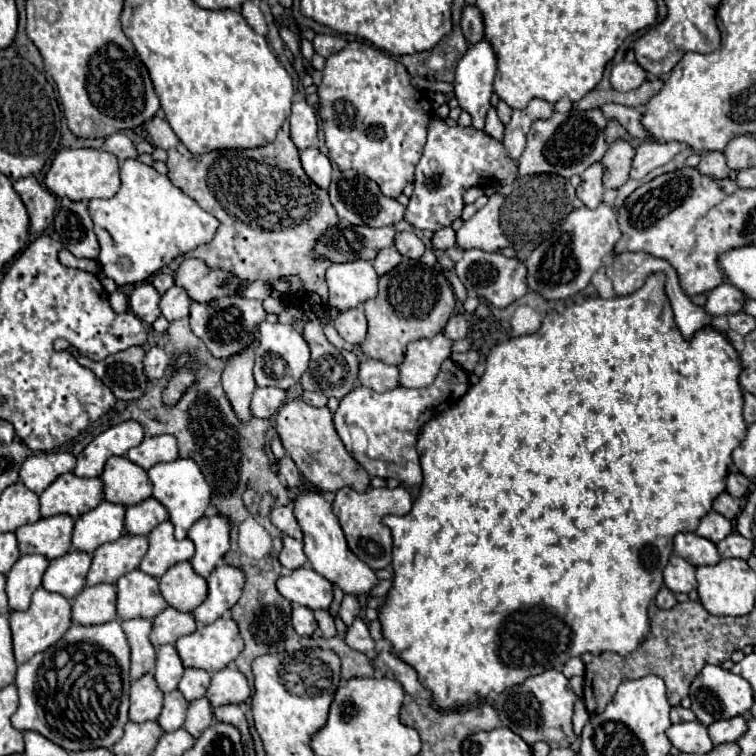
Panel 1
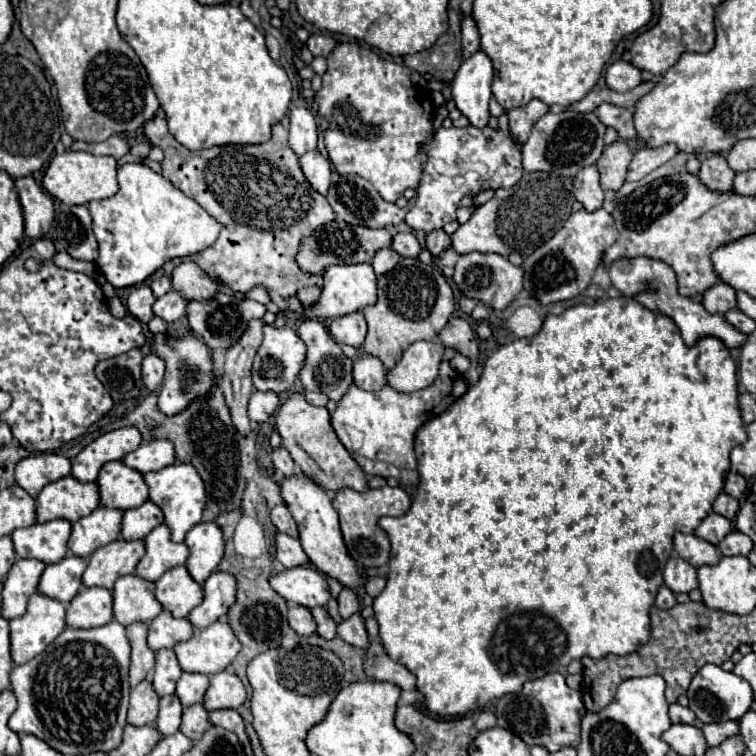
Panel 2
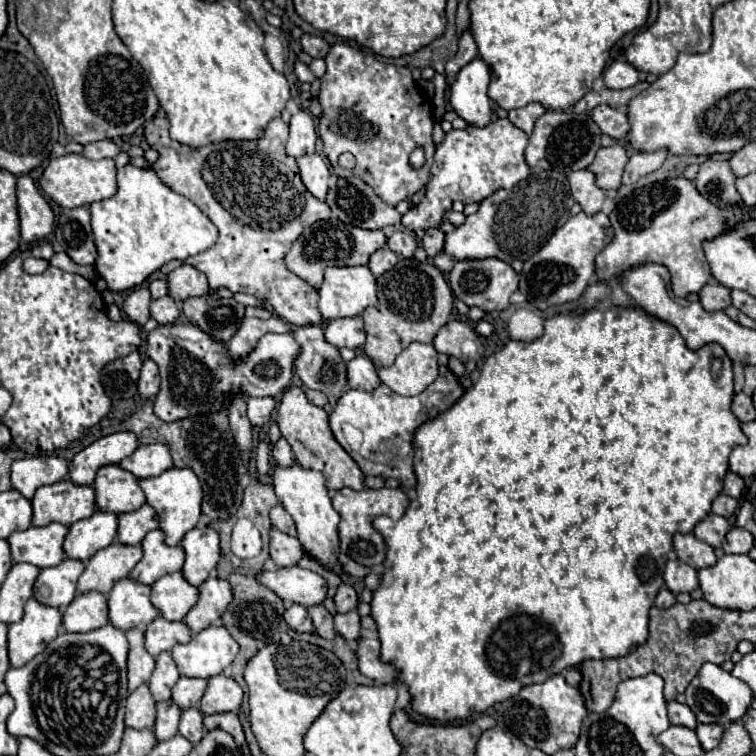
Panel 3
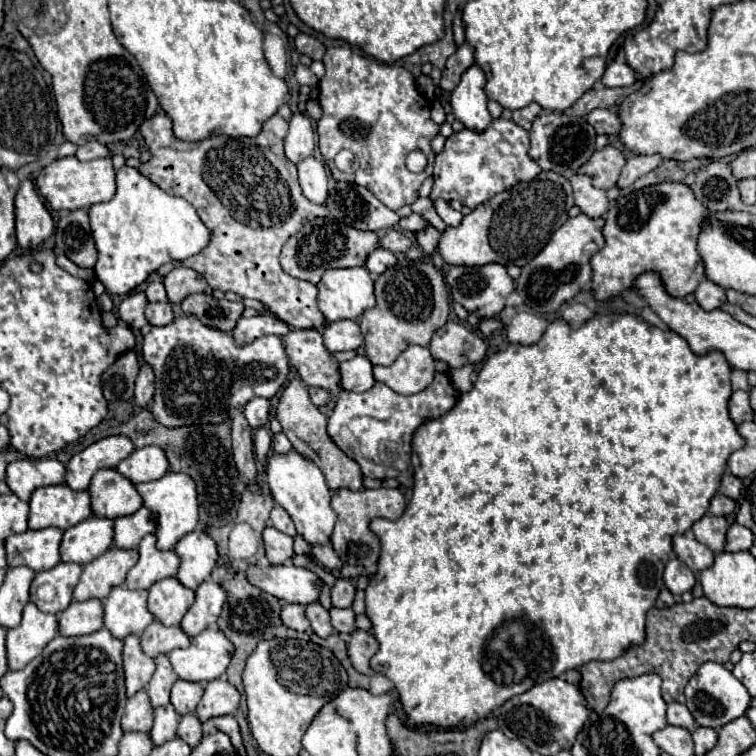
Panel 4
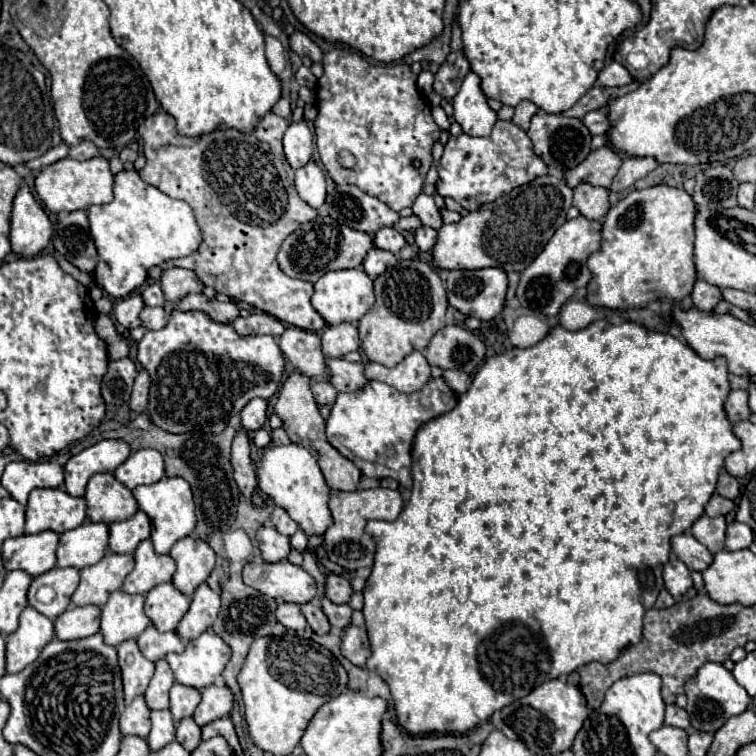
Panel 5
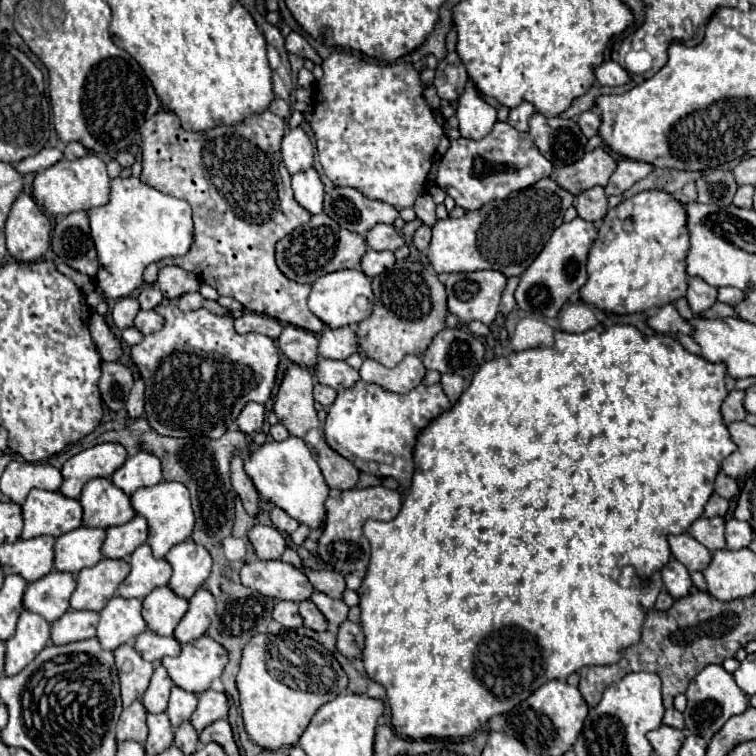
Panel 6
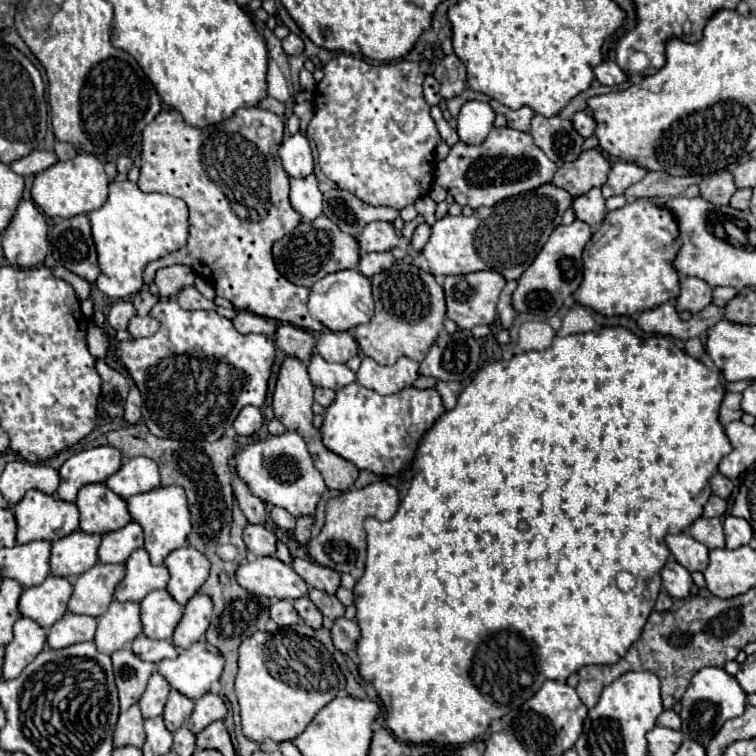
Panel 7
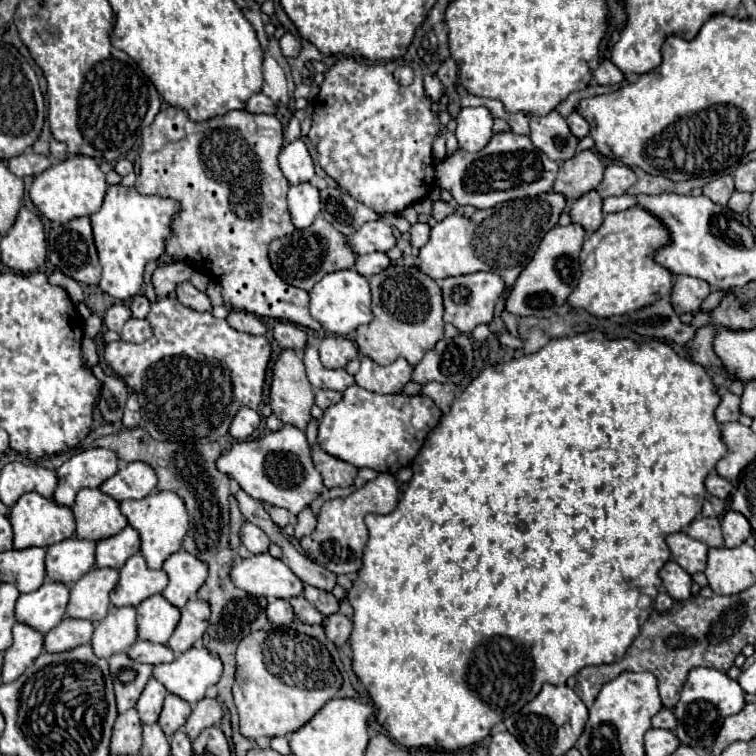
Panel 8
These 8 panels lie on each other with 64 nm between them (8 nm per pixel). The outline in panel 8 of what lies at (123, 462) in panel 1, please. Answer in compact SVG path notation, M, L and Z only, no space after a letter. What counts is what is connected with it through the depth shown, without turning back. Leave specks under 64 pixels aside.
M98 488L80 490L72 512L76 520L76 538L80 540L100 542L122 532L128 526L116 500L104 496L104 492L100 492Z

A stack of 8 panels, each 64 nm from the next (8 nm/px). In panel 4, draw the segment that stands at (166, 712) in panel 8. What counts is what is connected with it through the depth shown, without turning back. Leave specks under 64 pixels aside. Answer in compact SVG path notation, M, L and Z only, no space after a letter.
M176 680L170 692L170 702L176 710L176 714L190 714L196 710L200 698L202 698L202 684L192 684L186 680Z

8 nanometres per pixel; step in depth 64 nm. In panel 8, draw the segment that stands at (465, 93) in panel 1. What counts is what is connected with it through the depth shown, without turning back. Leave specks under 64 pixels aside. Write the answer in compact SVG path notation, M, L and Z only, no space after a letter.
M462 108L458 122L458 146L480 152L492 138L492 116L486 108Z

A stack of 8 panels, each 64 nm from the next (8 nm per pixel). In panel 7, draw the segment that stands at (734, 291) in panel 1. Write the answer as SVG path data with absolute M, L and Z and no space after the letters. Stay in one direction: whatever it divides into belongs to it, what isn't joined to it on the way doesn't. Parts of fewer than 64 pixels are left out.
M682 278L680 294L676 298L676 310L688 310L692 314L700 312L712 302L712 288L700 278Z

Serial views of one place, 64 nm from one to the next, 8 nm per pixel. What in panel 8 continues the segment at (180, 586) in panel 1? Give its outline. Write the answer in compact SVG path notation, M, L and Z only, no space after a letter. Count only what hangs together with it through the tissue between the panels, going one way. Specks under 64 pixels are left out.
M162 594L144 600L136 608L136 614L138 638L154 644L166 644L180 620L180 610L168 604Z

